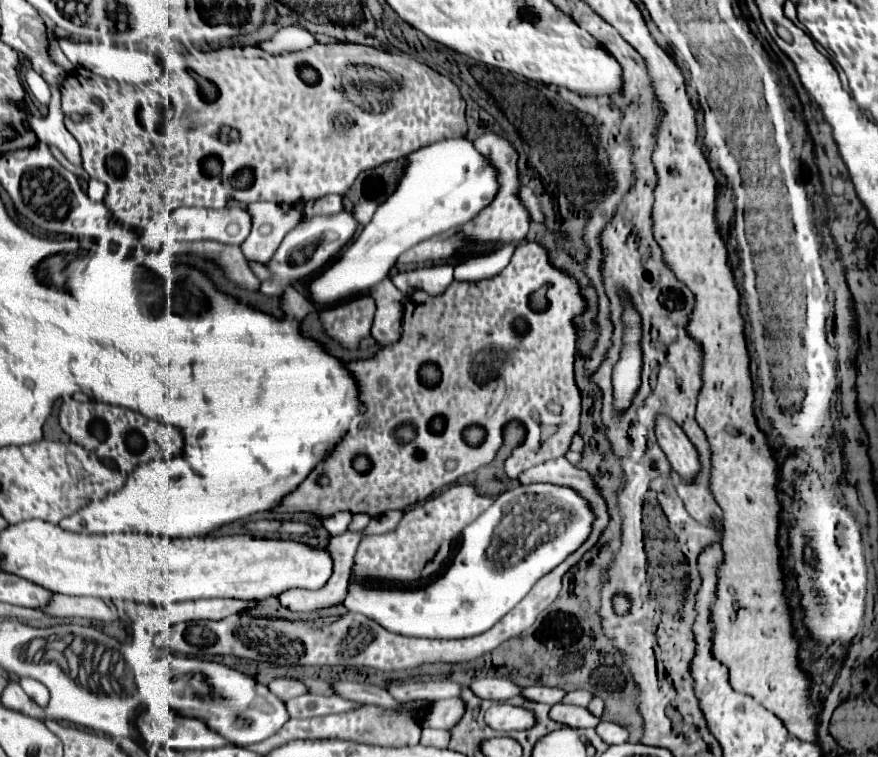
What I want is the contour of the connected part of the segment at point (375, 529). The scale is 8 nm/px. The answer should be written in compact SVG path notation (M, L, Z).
M386 511L378 517L372 517L368 529L364 533L388 533L394 531L400 521L400 511Z

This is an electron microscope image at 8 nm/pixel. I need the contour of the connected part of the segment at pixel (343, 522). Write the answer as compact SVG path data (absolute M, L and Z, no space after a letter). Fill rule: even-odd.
M341 511L336 515L332 515L332 517L322 520L322 525L328 529L330 535L342 535L348 529L350 519L352 519L352 515L349 512Z

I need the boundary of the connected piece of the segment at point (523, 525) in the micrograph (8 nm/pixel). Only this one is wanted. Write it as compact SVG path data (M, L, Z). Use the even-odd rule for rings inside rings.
M534 483L506 489L472 525L464 527L458 553L448 571L434 583L414 591L350 583L344 607L408 637L458 639L480 635L520 603L540 577L586 541L592 521L594 515L586 501L568 487ZM536 511L540 517L534 517ZM546 511L562 511L562 517L548 523Z

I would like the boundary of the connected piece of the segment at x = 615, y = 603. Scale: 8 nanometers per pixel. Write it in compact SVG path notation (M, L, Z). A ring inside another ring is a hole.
M620 591L620 593L616 593L616 595L612 597L612 609L614 609L616 615L628 615L630 599L628 599L628 595L626 595L624 591Z

